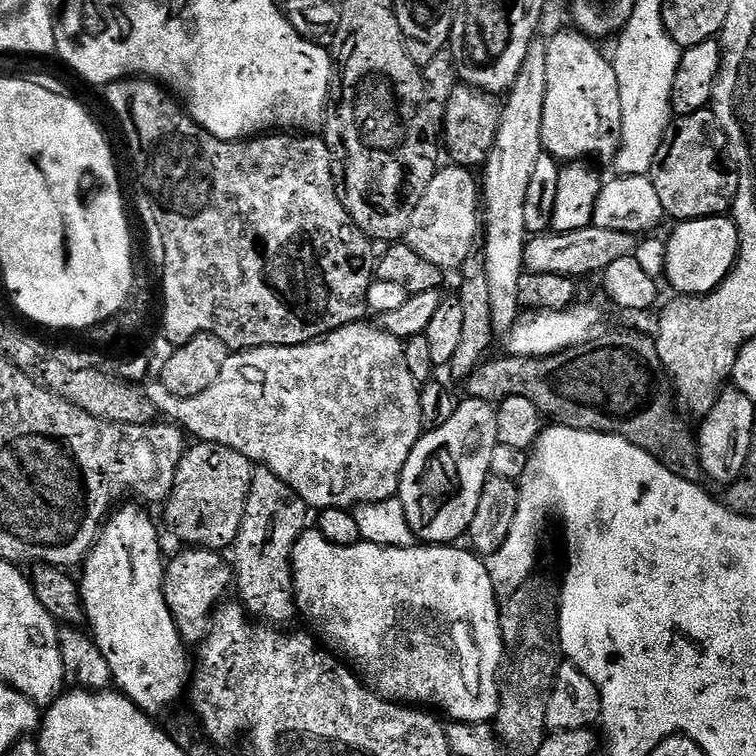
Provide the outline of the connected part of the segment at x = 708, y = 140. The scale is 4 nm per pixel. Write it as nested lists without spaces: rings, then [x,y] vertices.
[[[703,108],[689,116],[676,116],[673,119],[658,146],[658,154],[652,163],[650,179],[654,190],[658,190],[658,202],[662,202],[665,213],[669,217],[673,216],[673,221],[722,216],[731,209],[732,204],[736,201],[740,177],[726,163],[726,141],[712,111]]]

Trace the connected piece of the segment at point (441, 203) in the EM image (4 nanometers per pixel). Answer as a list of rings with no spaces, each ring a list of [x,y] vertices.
[[[459,166],[441,167],[434,174],[430,186],[426,186],[426,194],[418,202],[414,214],[408,223],[406,243],[426,262],[441,270],[459,270],[462,262],[466,262],[466,254],[478,240],[478,180],[471,171]]]

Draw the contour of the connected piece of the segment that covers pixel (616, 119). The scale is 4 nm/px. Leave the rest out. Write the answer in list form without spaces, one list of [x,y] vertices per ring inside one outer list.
[[[569,30],[546,44],[546,100],[542,106],[541,149],[558,162],[615,161],[622,134],[622,98],[612,61],[603,56],[589,37]]]

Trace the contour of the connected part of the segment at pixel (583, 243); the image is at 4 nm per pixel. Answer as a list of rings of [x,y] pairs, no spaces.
[[[589,226],[582,230],[536,234],[524,245],[524,270],[534,274],[562,274],[573,278],[603,274],[618,258],[626,258],[637,251],[637,237],[622,230],[602,230]]]

